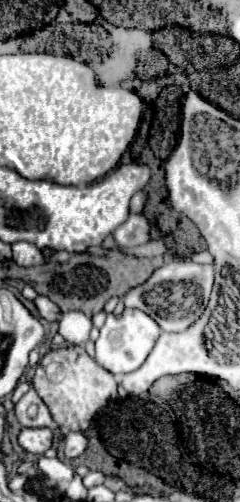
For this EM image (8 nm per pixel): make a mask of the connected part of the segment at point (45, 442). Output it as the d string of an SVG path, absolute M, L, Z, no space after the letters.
M22 428L18 434L18 444L32 454L44 454L50 448L50 442L52 442L50 428Z

